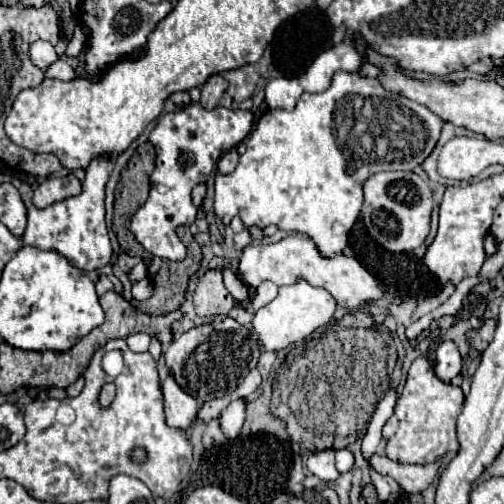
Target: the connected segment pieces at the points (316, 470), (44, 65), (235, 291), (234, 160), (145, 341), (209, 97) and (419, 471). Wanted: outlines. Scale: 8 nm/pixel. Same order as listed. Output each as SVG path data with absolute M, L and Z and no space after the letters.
M320 451L320 453L312 453L306 461L306 467L310 473L314 473L318 479L322 479L324 483L336 481L340 477L340 473L336 471L334 465L334 451Z
M36 41L30 45L30 59L38 69L46 71L54 61L58 61L58 55L48 41Z
M224 269L222 275L224 275L224 285L226 285L226 289L230 291L230 295L232 295L238 303L246 301L246 299L248 299L248 287L238 279L238 275L236 275L232 269Z
M232 149L218 161L218 173L230 175L236 169L236 165L238 165L238 153L236 153L236 149Z
M136 333L136 335L130 335L126 339L126 343L132 351L146 351L150 345L150 337L146 333Z
M212 75L212 77L204 83L204 87L202 87L200 105L202 105L204 109L214 109L226 89L228 89L226 79L224 79L222 75Z
M376 453L368 459L368 467L376 469L380 475L390 475L406 495L422 493L434 481L440 463L442 461L436 461L432 465L426 465L426 467L422 467L422 465L402 465L402 463L390 461L388 457L376 455Z

